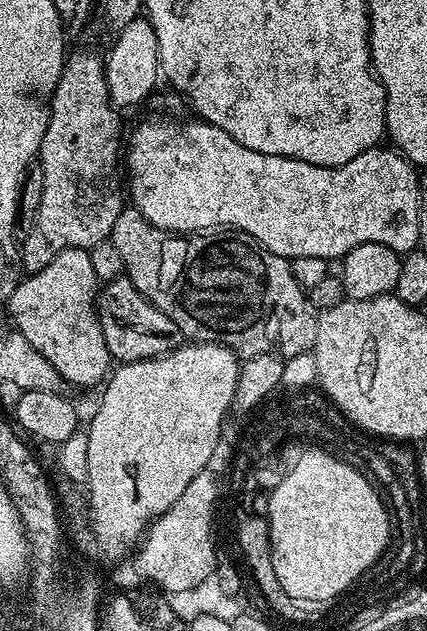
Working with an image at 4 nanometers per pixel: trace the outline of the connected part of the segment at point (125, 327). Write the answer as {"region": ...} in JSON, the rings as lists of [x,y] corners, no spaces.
{"region":[[[126,277],[109,280],[98,288],[97,310],[101,333],[105,333],[105,345],[112,360],[120,364],[167,355],[180,346],[181,336],[177,325],[173,325],[173,321],[165,317],[161,309],[154,307]]]}

